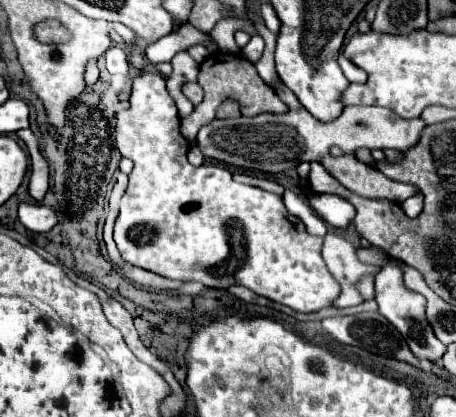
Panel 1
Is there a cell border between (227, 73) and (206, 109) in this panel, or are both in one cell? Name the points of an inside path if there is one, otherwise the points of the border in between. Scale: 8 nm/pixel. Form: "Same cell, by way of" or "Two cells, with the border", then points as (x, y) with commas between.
Same cell, by way of (215, 90)

